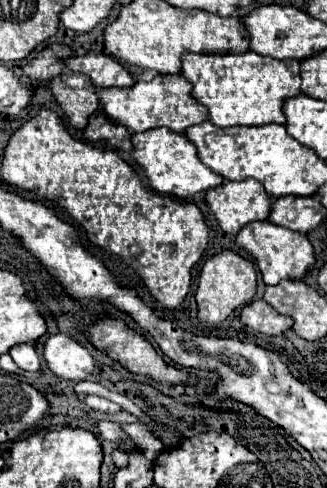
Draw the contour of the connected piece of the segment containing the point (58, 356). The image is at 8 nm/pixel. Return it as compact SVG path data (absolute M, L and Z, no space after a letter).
M65 334L49 336L43 348L43 356L49 370L65 380L85 380L85 376L89 376L95 368L93 356L77 340Z

